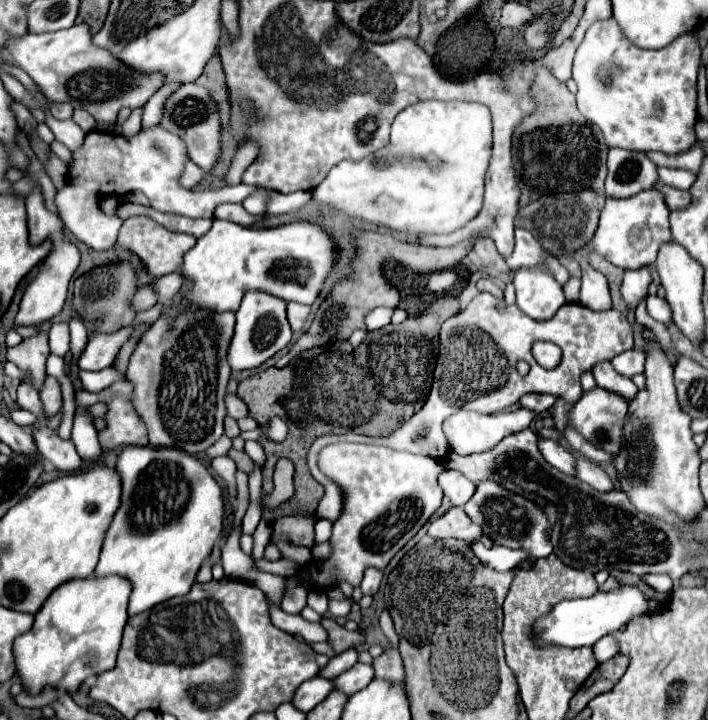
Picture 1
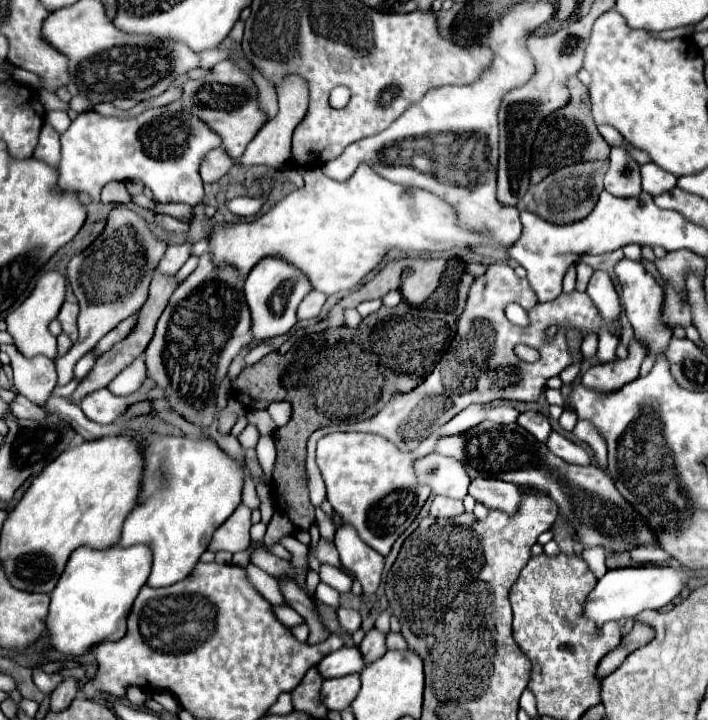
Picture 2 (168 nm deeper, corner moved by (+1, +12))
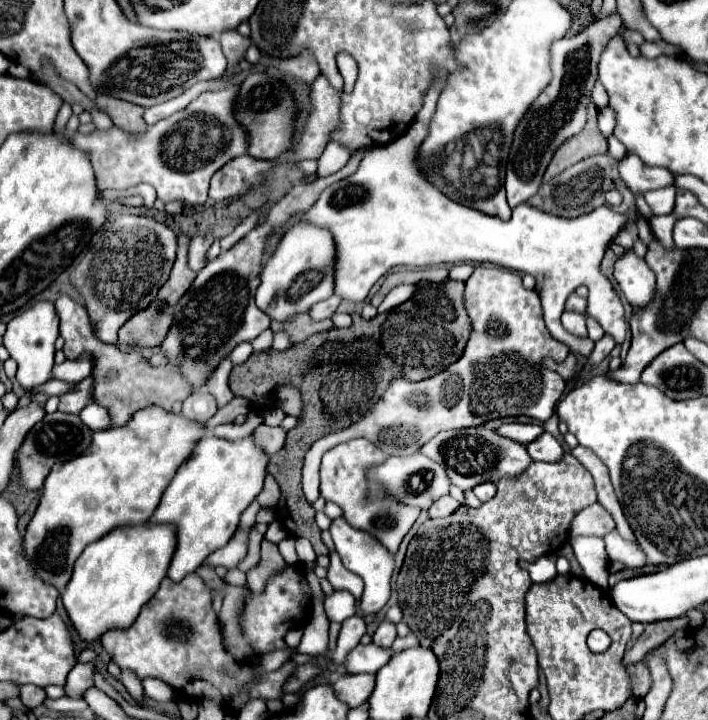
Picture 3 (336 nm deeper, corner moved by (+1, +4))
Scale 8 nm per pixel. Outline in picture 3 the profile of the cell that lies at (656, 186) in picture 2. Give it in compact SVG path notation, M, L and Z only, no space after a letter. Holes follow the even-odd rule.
M627 152L627 156L619 162L619 174L625 180L625 184L631 188L631 192L635 194L639 214L649 220L653 216L653 212L645 204L641 194L647 192L647 190L657 190L657 188L671 186L673 184L673 174L665 168L655 168L655 166L643 164L641 158L637 154L631 154L631 152Z

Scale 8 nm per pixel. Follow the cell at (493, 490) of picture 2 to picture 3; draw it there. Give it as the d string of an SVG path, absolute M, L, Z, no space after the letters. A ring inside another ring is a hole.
M483 482L483 484L477 484L475 488L473 488L473 492L475 492L475 496L481 500L481 502L487 502L487 500L491 500L493 496L495 496L495 484L493 482Z

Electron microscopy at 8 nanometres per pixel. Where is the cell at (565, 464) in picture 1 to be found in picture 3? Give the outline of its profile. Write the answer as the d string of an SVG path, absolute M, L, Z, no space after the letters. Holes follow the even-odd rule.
M503 424L495 430L499 436L505 436L509 440L517 440L519 444L529 444L529 440L535 440L537 436L543 434L543 428L539 424Z

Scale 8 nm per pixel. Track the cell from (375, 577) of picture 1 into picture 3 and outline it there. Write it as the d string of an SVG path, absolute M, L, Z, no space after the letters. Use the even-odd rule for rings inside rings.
M335 518L329 530L331 530L331 536L333 536L335 550L339 552L341 560L343 560L343 566L349 572L361 576L363 582L365 582L365 592L363 592L363 598L361 598L361 610L365 614L379 612L391 596L391 576L393 576L393 570L395 570L395 554L389 552L369 532L353 528L345 518Z

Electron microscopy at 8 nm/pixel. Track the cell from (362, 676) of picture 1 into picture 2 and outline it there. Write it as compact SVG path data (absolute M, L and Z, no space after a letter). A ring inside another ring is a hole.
M369 630L363 638L363 642L359 644L359 652L365 660L365 664L371 664L375 660L379 660L387 650L385 650L385 634L381 634L379 630Z

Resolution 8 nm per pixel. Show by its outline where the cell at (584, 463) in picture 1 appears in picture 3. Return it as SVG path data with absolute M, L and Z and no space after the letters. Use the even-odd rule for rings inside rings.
M543 432L537 440L529 442L527 446L527 452L533 460L543 460L543 462L557 462L561 460L563 456L563 448L561 444L549 434L549 432Z

